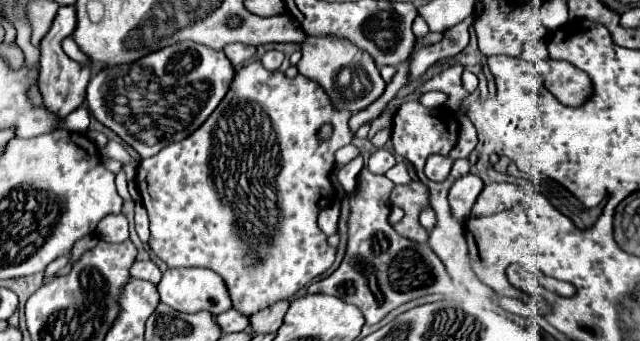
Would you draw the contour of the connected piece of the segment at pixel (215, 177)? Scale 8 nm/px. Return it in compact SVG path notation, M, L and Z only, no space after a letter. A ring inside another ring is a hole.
M251 61L249 65L241 67L235 73L235 81L231 83L231 89L225 95L225 99L219 103L219 107L209 115L209 119L195 133L191 133L187 139L183 139L175 145L167 145L167 149L161 149L155 157L143 159L139 163L135 181L137 181L137 189L141 193L143 205L149 213L149 223L151 223L149 247L151 247L151 251L159 259L163 259L169 267L207 267L207 269L215 271L217 275L221 275L227 285L233 307L239 309L239 313L243 313L247 317L255 315L257 311L267 309L269 305L273 305L277 301L291 299L301 287L305 287L315 277L325 273L333 265L335 255L337 255L337 247L331 247L327 243L327 235L321 233L321 229L317 225L317 217L337 197L335 185L331 181L331 173L335 167L335 151L349 145L353 139L353 135L347 127L349 117L351 117L351 113L343 113L331 105L331 99L323 93L321 85L315 85L311 79L307 79L303 75L297 75L295 79L287 79L281 71L267 71L259 61ZM327 123L333 127L333 133L329 139L321 139L319 129Z

